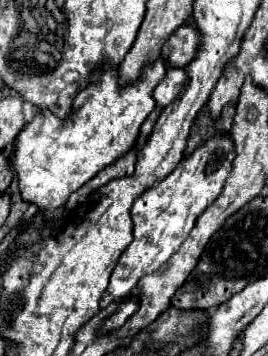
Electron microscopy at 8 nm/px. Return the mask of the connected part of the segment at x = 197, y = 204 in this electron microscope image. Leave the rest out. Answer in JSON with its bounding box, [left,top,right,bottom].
[111,136,235,300]

